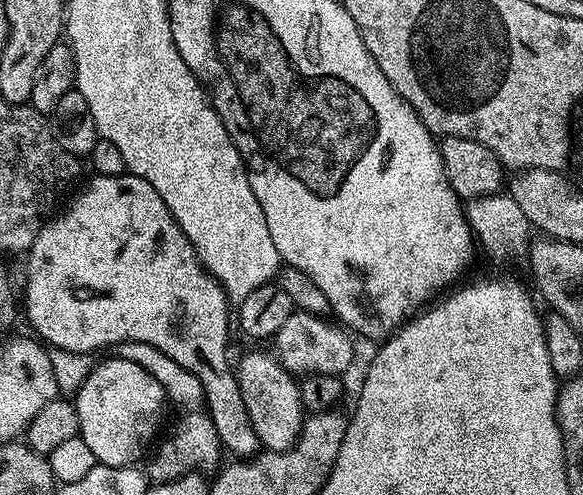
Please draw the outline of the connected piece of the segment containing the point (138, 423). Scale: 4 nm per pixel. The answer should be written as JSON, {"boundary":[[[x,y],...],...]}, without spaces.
{"boundary":[[[111,355],[111,360],[102,360],[91,367],[88,378],[79,386],[74,405],[80,418],[78,435],[88,447],[91,448],[95,461],[104,466],[116,466],[117,468],[129,468],[139,463],[138,459],[146,452],[150,443],[155,443],[154,435],[162,424],[162,407],[167,407],[166,392],[144,370],[144,366],[136,366],[136,362],[128,362],[118,355]]]}

